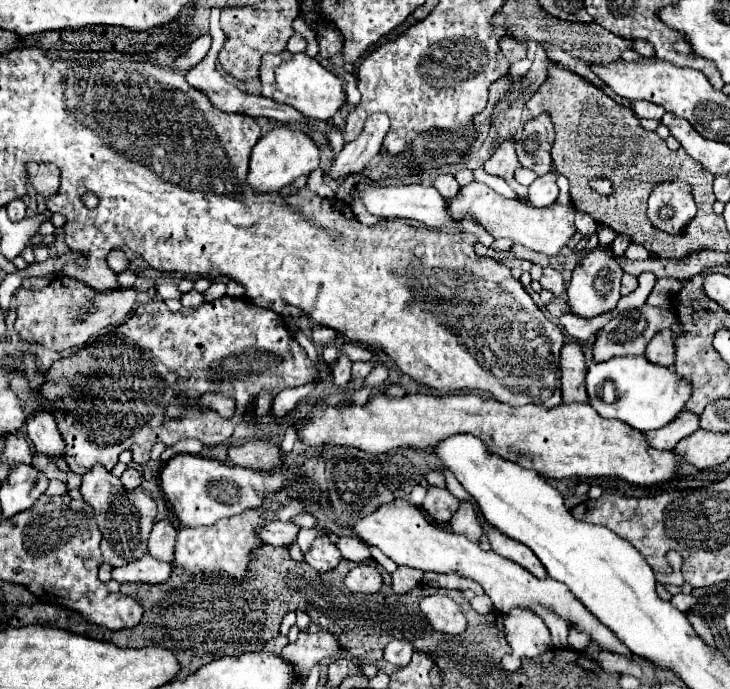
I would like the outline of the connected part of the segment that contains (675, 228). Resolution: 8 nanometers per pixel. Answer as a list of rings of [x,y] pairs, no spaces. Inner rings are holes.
[[[662,182],[656,186],[648,200],[648,216],[654,226],[658,226],[664,232],[670,234],[680,234],[682,228],[694,218],[697,212],[694,198],[692,198],[692,188],[686,182]],[[668,206],[674,210],[670,218],[660,218],[660,210]]]

